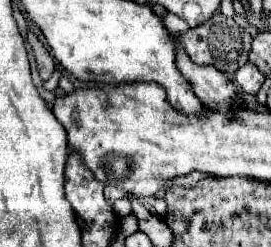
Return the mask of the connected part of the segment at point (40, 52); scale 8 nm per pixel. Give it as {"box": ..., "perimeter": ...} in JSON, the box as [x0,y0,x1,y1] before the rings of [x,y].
{"box":[26,30,54,80],"perimeter":[[[28,30],[26,40],[28,40],[28,44],[30,44],[32,50],[34,50],[34,58],[36,58],[36,66],[38,66],[40,78],[42,78],[42,80],[48,80],[48,78],[52,76],[52,72],[54,72],[54,60],[52,60],[52,56],[50,56],[48,50],[42,46],[42,42],[32,34],[32,30]]]}

